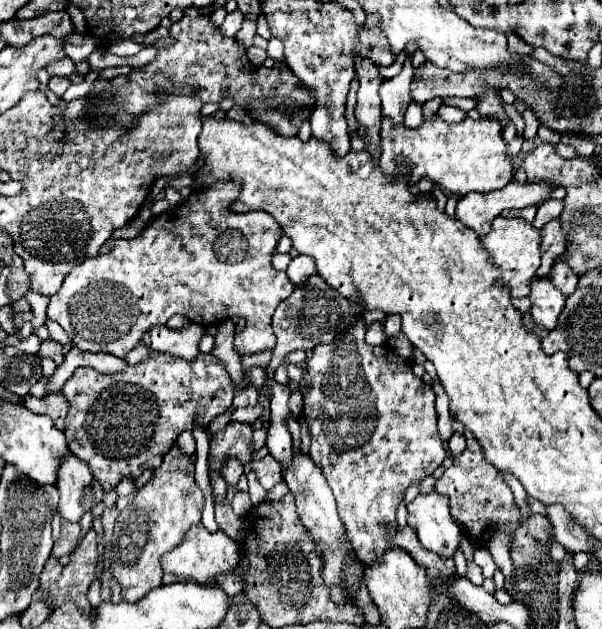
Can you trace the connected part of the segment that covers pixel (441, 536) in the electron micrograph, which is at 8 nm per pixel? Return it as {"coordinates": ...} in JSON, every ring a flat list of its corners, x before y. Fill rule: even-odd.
{"coordinates":[[418,494,410,502,408,524,416,528,422,548,442,558,452,558,454,550,460,546,462,530,450,516,448,496,444,494]]}

